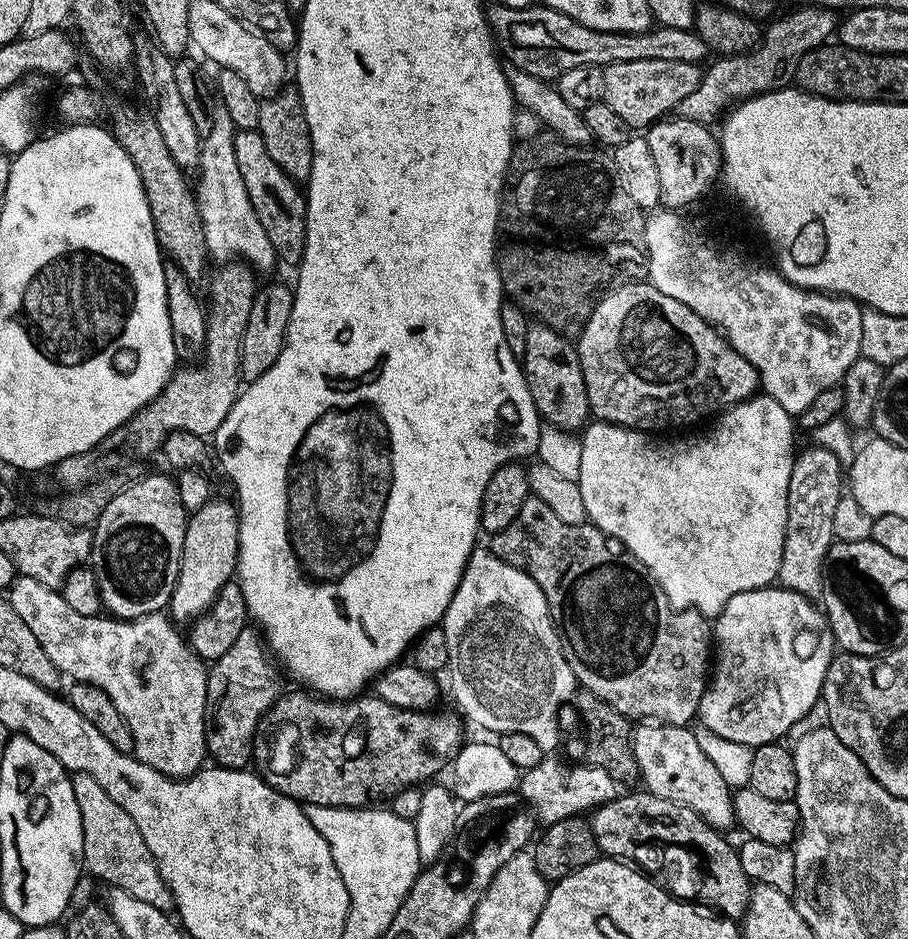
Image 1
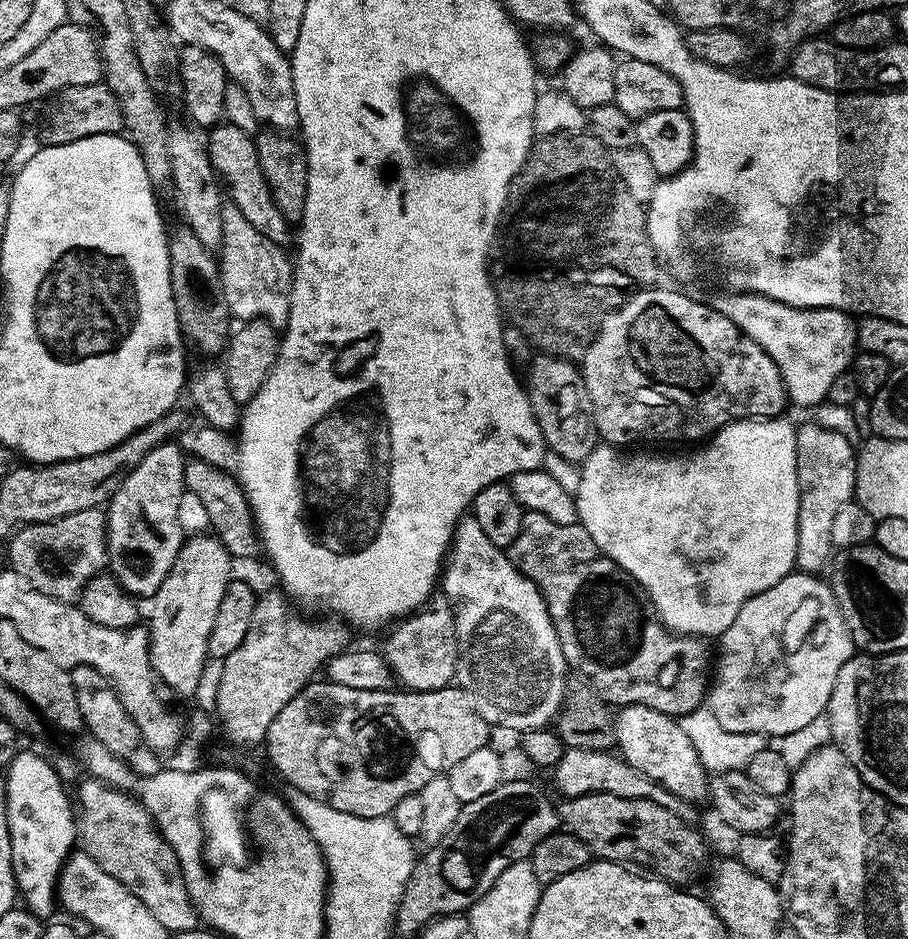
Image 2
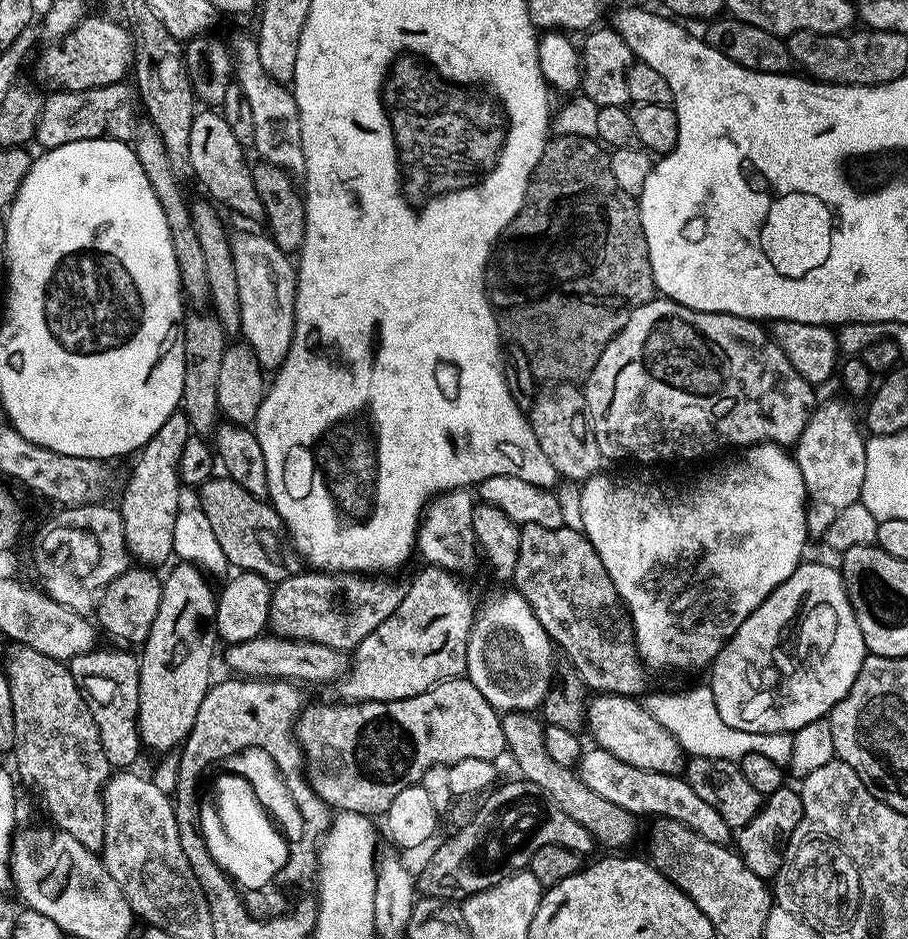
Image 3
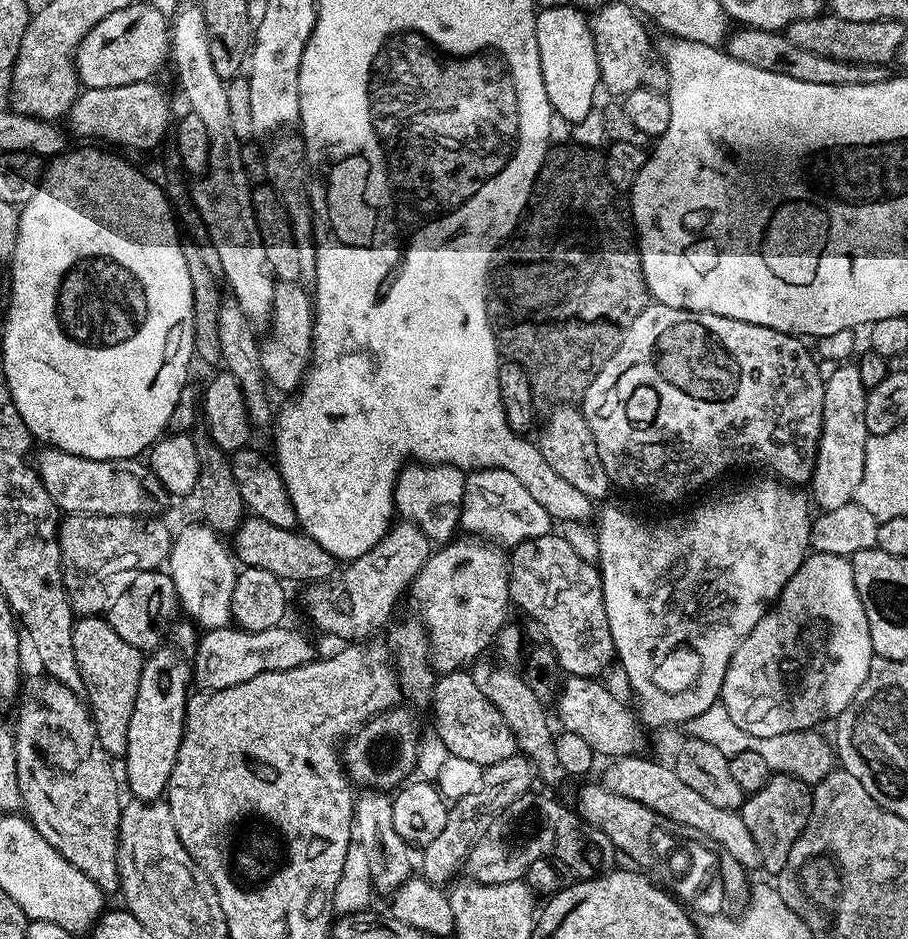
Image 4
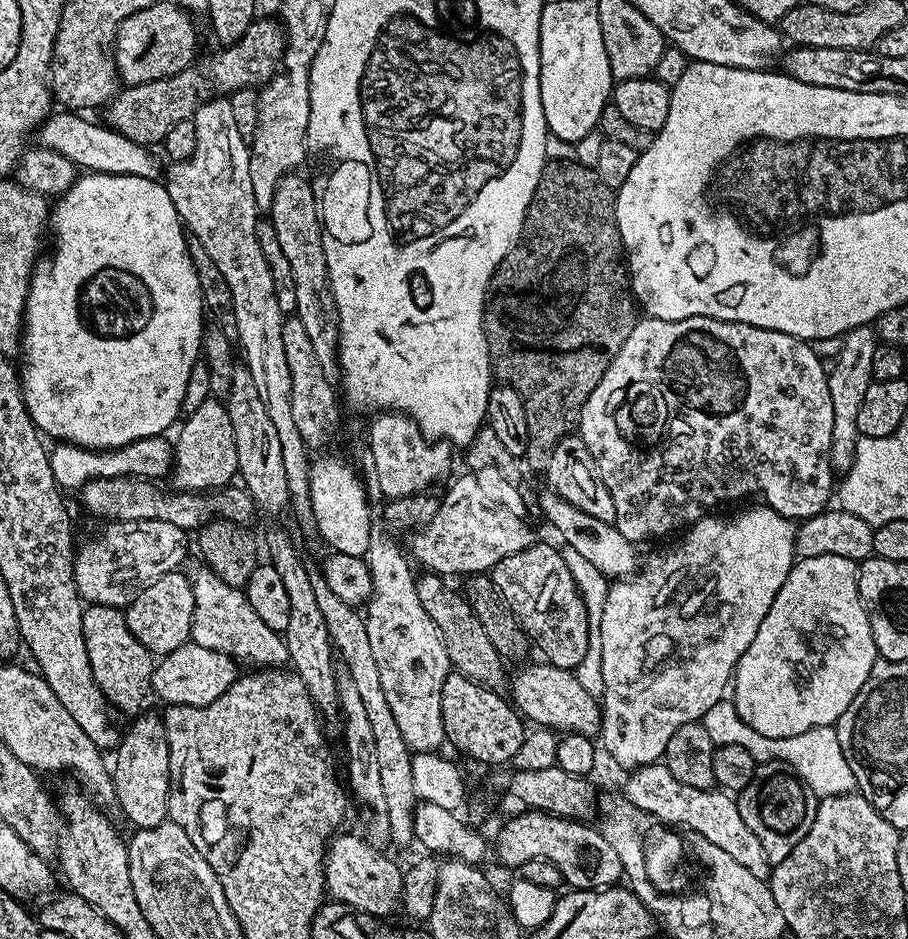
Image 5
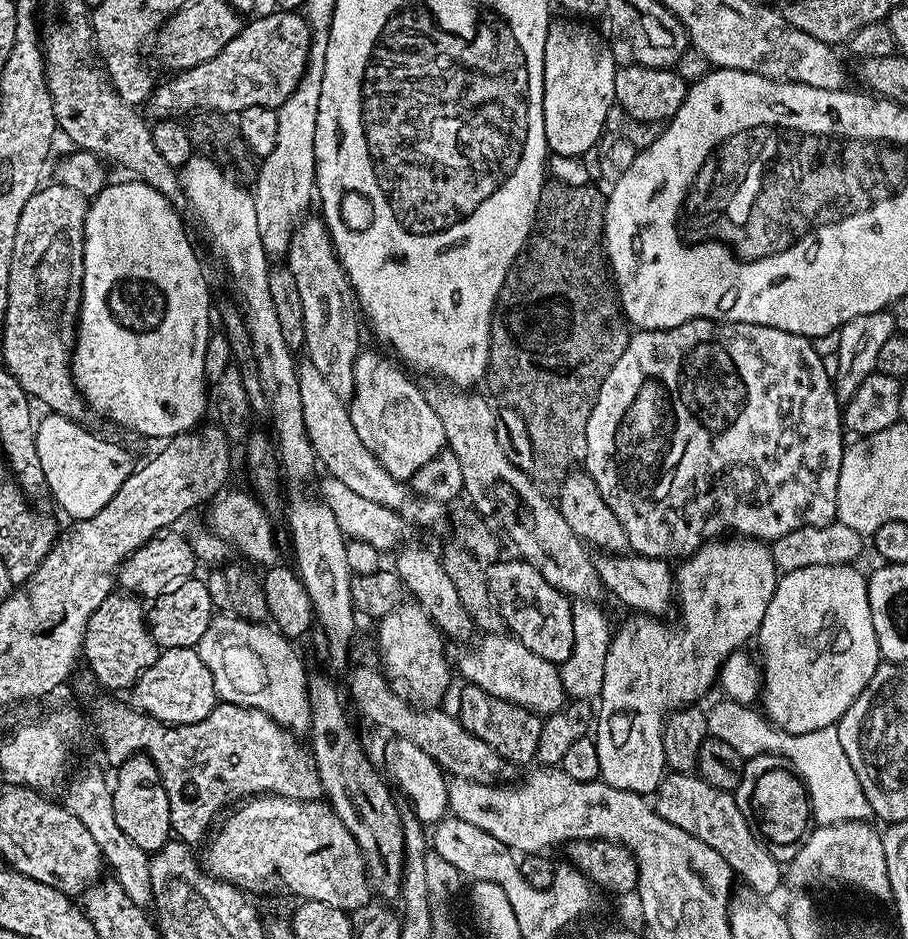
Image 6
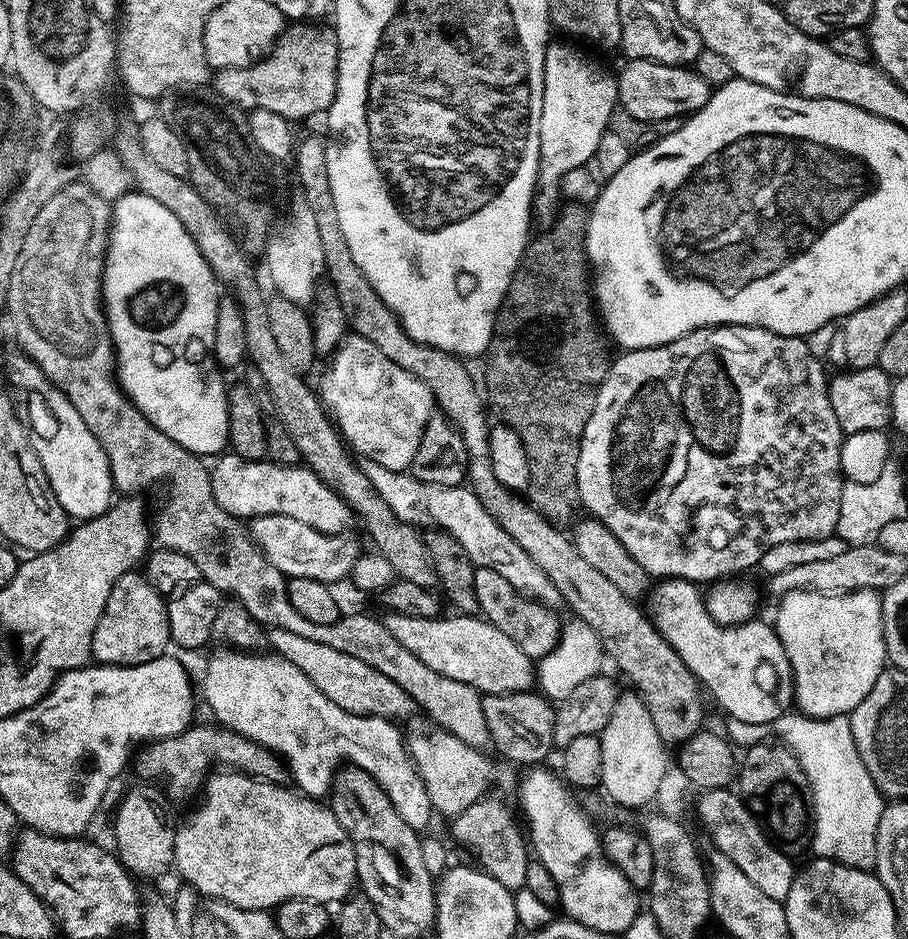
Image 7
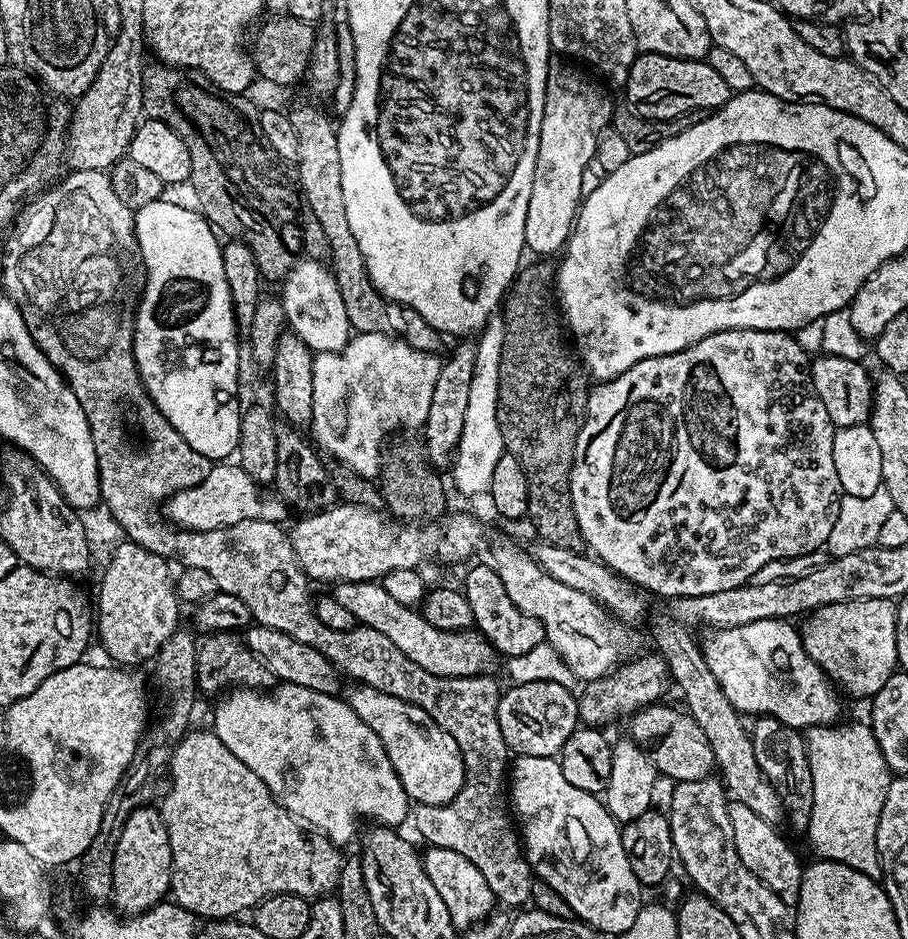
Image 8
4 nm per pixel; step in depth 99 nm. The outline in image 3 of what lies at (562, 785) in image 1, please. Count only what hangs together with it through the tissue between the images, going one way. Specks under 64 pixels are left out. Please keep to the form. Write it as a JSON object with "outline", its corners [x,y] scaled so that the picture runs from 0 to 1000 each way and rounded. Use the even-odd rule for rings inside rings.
{"outline":[[[649,796],[650,799],[640,800],[637,815],[637,825],[659,850],[667,850],[667,854],[676,854],[676,858],[685,858],[685,863],[695,865],[702,871],[742,871],[742,875],[751,875],[751,880],[760,880],[773,892],[787,899],[802,899],[807,894],[807,883],[795,872],[795,867],[780,857],[765,841],[760,841],[752,825],[729,824],[716,820],[703,820],[703,816],[694,816],[666,797]]]}

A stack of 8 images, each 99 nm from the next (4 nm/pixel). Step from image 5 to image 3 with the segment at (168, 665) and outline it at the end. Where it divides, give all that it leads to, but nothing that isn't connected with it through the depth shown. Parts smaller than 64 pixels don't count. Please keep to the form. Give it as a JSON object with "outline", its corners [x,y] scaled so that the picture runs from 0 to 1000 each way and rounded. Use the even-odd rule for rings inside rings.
{"outline":[[[292,675],[280,679],[275,684],[262,684],[250,687],[246,691],[247,703],[257,711],[259,719],[264,722],[281,722],[284,724],[319,724],[339,728],[361,728],[373,725],[384,715],[385,699],[382,693],[363,688],[355,688],[350,684],[337,684],[336,682],[319,682],[316,677]]]}

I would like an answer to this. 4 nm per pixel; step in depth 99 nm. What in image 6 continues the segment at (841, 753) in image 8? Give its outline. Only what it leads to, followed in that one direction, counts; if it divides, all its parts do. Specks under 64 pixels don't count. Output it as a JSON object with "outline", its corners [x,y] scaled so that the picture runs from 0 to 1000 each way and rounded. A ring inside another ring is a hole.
{"outline":[[[796,744],[780,759],[780,777],[785,787],[803,791],[820,808],[852,802],[863,805],[876,816],[890,839],[895,872],[902,878],[925,878],[927,874],[955,874],[960,859],[953,850],[944,824],[924,789],[921,772],[890,782],[874,783],[851,771],[838,757],[827,751]]]}

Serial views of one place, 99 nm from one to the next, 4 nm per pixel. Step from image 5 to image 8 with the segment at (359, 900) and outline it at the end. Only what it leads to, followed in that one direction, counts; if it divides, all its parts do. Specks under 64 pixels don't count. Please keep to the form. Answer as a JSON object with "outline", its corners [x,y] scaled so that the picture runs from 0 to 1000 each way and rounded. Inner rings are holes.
{"outline":[[[211,777],[204,782],[196,790],[196,794],[189,804],[187,826],[188,822],[189,836],[186,837],[185,845],[181,848],[181,856],[175,857],[175,863],[183,875],[183,884],[187,888],[187,905],[189,906],[189,945],[187,950],[193,962],[199,963],[200,966],[213,971],[218,978],[256,978],[264,973],[260,971],[270,970],[269,972],[272,972],[281,967],[294,954],[305,954],[312,950],[318,950],[325,954],[351,956],[369,947],[371,939],[374,937],[376,904],[356,892],[348,892],[348,896],[339,895],[338,888],[340,889],[340,887],[333,881],[331,874],[318,867],[301,850],[293,833],[289,833],[289,829],[284,829],[284,824],[280,824],[280,820],[275,820],[275,816],[271,816],[271,812],[258,807],[258,803],[253,803],[253,799],[249,799],[244,786],[240,786],[237,780],[232,777],[215,780],[215,777]]]}

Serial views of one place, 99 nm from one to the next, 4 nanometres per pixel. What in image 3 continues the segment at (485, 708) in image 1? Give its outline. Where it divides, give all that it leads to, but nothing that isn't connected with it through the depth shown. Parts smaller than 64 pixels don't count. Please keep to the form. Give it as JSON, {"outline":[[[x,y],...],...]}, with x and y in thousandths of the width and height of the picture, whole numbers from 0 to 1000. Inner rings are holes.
{"outline":[[[497,520],[493,524],[487,524],[476,529],[475,532],[471,534],[471,540],[467,542],[467,548],[463,551],[463,560],[458,568],[458,584],[460,585],[461,591],[463,588],[467,591],[466,600],[468,602],[478,604],[478,605],[489,605],[492,609],[501,609],[503,611],[511,611],[511,608],[514,607],[515,604],[519,603],[520,600],[523,599],[524,592],[526,596],[526,580],[524,577],[524,570],[522,569],[522,564],[520,563],[520,542],[522,540],[522,528],[520,532],[519,523],[515,520]],[[561,628],[552,635],[542,635],[534,643],[528,644],[513,692],[513,723],[526,731],[526,739],[531,739],[531,743],[535,743],[535,748],[540,748],[542,754],[552,760],[589,759],[598,751],[601,739],[608,733],[613,711],[615,699],[610,693],[609,684],[573,630]]]}

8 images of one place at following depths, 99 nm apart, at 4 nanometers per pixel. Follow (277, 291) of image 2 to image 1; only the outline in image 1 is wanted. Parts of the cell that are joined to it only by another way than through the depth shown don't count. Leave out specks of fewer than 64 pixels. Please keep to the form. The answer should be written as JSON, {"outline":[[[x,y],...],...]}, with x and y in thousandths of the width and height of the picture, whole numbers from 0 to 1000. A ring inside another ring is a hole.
{"outline":[[[235,114],[233,120],[236,134],[231,134],[231,143],[224,145],[220,155],[220,200],[218,196],[214,204],[222,228],[222,245],[227,245],[229,272],[238,279],[268,279],[282,288],[305,284],[302,262],[297,262],[297,253],[293,253],[293,245],[289,245],[289,236],[284,236],[284,228],[280,228],[275,207],[271,207],[271,194],[267,194],[262,181],[258,164],[262,137],[253,130],[253,121],[247,114]]]}

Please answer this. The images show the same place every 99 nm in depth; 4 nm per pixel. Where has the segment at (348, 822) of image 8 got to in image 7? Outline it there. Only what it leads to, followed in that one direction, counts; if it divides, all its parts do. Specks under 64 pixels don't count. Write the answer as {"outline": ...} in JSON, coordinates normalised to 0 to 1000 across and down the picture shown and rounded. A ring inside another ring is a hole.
{"outline":[[[242,692],[229,703],[229,712],[225,716],[225,745],[229,754],[239,763],[246,774],[256,780],[267,782],[280,790],[284,790],[290,797],[296,797],[304,802],[315,815],[316,825],[322,826],[320,834],[334,847],[345,850],[357,850],[362,847],[366,831],[372,819],[382,812],[387,817],[403,820],[421,837],[421,841],[430,850],[434,863],[443,867],[443,871],[452,881],[467,884],[467,881],[478,870],[478,862],[474,854],[474,846],[469,843],[469,837],[460,820],[458,813],[449,801],[446,785],[433,768],[415,763],[395,763],[377,756],[377,752],[368,752],[324,705],[317,705],[315,701],[303,696],[294,696],[286,692]]]}

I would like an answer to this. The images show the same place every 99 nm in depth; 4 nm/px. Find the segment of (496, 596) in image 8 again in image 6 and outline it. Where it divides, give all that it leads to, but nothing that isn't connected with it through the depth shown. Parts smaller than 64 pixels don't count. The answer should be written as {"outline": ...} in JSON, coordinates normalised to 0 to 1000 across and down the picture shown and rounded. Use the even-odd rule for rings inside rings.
{"outline":[[[576,594],[568,596],[547,595],[536,602],[537,623],[546,644],[555,659],[556,670],[579,688],[579,692],[588,692],[593,701],[601,701],[610,708],[618,708],[628,701],[628,692],[632,692],[632,662],[630,661],[631,640],[622,635],[586,601]]]}

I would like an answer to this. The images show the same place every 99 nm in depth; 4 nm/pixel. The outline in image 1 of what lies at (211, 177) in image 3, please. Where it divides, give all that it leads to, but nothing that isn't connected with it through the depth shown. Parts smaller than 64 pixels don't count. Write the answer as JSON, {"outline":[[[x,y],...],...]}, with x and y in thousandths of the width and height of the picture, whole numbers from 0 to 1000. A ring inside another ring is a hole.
{"outline":[[[264,138],[258,147],[258,164],[262,171],[262,181],[267,185],[267,194],[271,194],[271,207],[275,207],[275,215],[280,219],[280,228],[284,228],[284,236],[289,236],[289,245],[293,245],[293,253],[297,253],[297,262],[302,262],[305,278],[313,277],[322,283],[329,282],[337,262],[337,228],[339,214],[331,197],[320,192],[304,176],[302,168],[293,160],[293,151],[289,151],[285,138]]]}

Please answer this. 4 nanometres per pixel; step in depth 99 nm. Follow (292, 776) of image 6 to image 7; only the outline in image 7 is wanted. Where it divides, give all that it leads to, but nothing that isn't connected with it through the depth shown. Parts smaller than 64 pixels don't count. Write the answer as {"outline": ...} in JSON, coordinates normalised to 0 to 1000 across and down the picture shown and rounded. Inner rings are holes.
{"outline":[[[233,770],[235,772],[219,771],[195,784],[185,784],[182,788],[160,791],[149,802],[148,818],[150,814],[151,820],[159,825],[155,827],[171,829],[173,832],[182,831],[185,834],[184,847],[191,853],[207,852],[211,847],[215,849],[224,840],[226,831],[238,815],[254,816],[261,822],[272,822],[274,826],[284,826],[301,833],[314,830],[314,815],[308,806],[296,797],[290,797],[284,790],[256,780],[249,774],[239,773],[237,770]]]}

